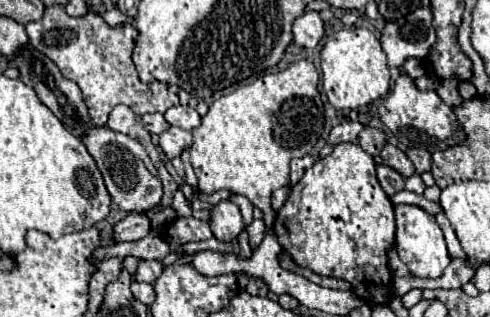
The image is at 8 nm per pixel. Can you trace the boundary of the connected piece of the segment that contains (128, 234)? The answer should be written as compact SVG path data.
M128 214L122 222L114 228L114 240L126 242L126 240L140 240L150 234L150 218L146 214Z

